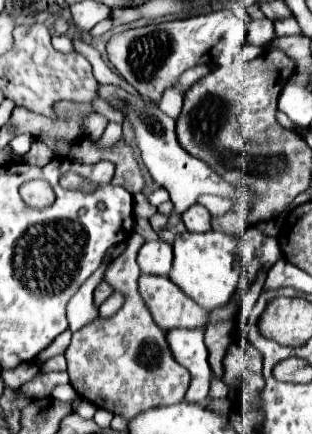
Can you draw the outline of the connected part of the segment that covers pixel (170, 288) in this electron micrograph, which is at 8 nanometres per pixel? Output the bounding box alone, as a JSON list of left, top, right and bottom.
[139,275,209,331]

